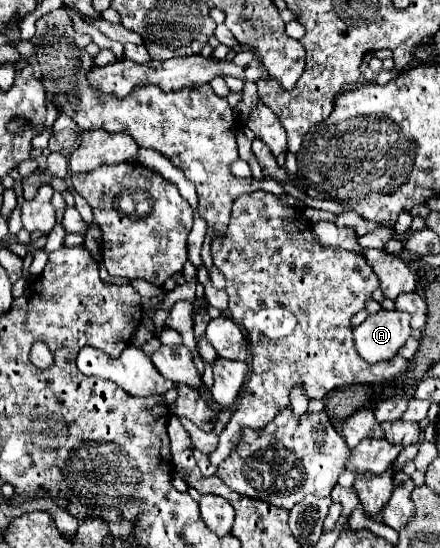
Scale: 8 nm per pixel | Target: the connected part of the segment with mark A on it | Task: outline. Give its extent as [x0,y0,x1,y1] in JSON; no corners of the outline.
[353,310,411,364]

